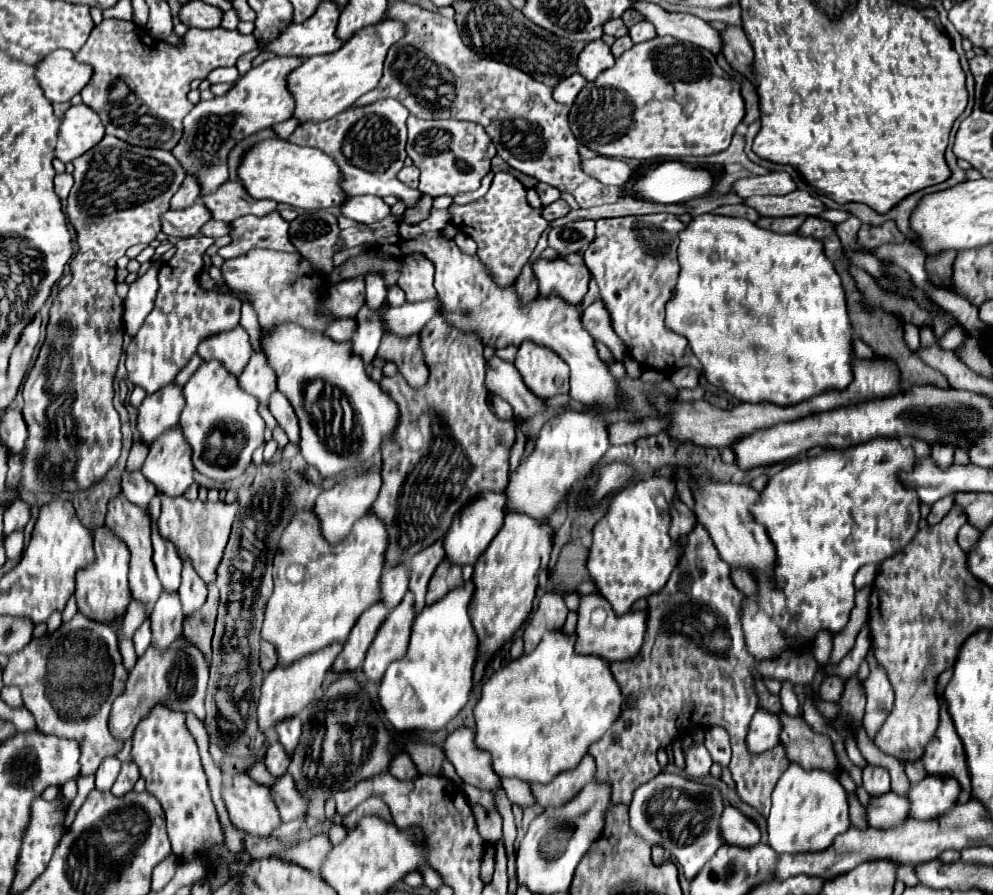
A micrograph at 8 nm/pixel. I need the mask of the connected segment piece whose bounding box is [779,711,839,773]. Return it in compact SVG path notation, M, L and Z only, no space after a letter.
M779 711L779 719L783 721L779 743L787 747L787 759L791 763L799 763L803 769L823 769L829 773L839 767L833 745L825 735L815 733L801 717L791 717L785 711Z

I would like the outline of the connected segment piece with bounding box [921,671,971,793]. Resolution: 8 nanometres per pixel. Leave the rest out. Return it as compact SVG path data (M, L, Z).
M949 671L943 673L945 677L939 677L939 699L943 701L941 705L941 719L939 719L939 727L931 739L931 743L925 747L923 753L923 767L927 773L931 775L951 775L953 779L959 781L959 785L963 787L963 791L971 793L971 783L969 783L969 771L967 771L967 761L965 761L965 753L963 753L963 745L959 735L955 733L951 715L947 713L947 703L943 697L945 685L949 683L951 675Z

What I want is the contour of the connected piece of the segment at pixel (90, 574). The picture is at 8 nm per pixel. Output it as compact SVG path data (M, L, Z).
M97 527L93 531L93 547L95 547L95 563L77 573L77 607L85 617L99 623L113 623L121 619L131 601L131 591L127 583L129 573L129 549L119 541L107 527Z

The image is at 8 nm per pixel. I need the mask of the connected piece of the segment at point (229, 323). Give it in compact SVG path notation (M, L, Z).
M193 235L187 239L179 239L177 241L177 253L171 257L171 261L163 263L159 267L159 291L157 291L157 299L155 299L155 307L153 311L147 315L145 323L141 325L141 329L137 331L137 335L133 337L131 345L127 347L127 371L129 371L129 379L135 385L141 385L147 395L159 391L161 387L173 383L175 375L189 363L189 359L195 355L197 345L215 333L221 331L229 331L235 329L239 325L239 315L241 315L241 301L235 295L219 295L217 291L203 291L199 287L199 275L203 269L203 253L207 251L207 247L213 243L211 237L205 235Z

